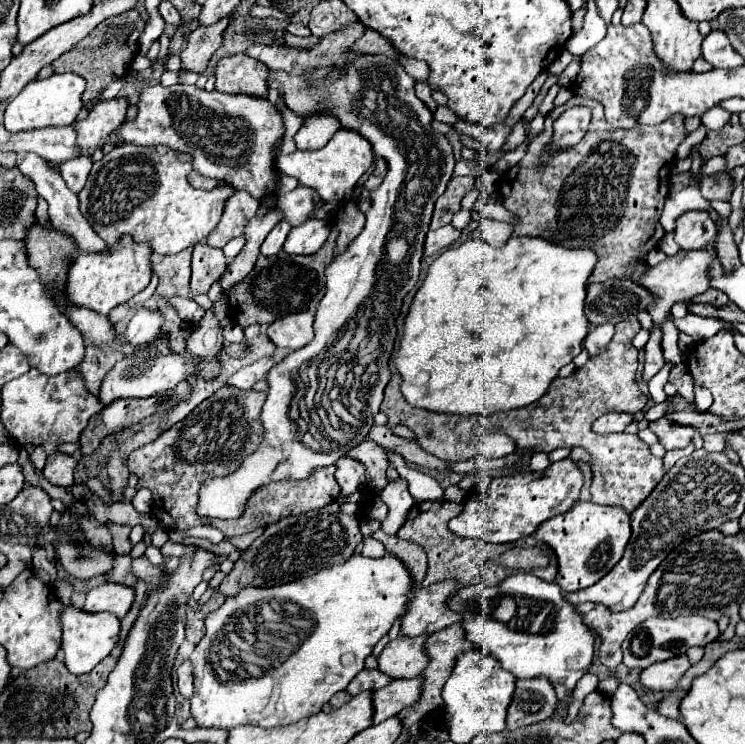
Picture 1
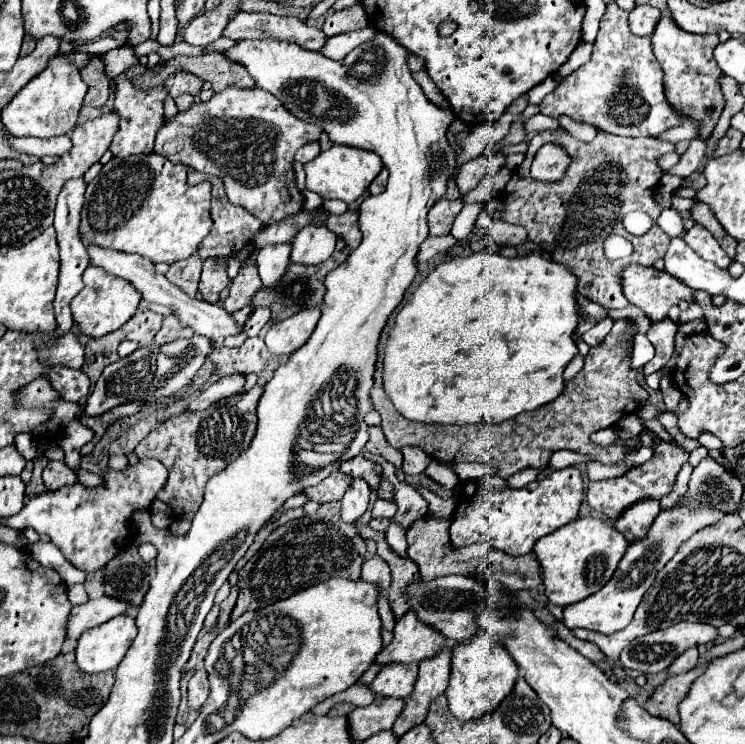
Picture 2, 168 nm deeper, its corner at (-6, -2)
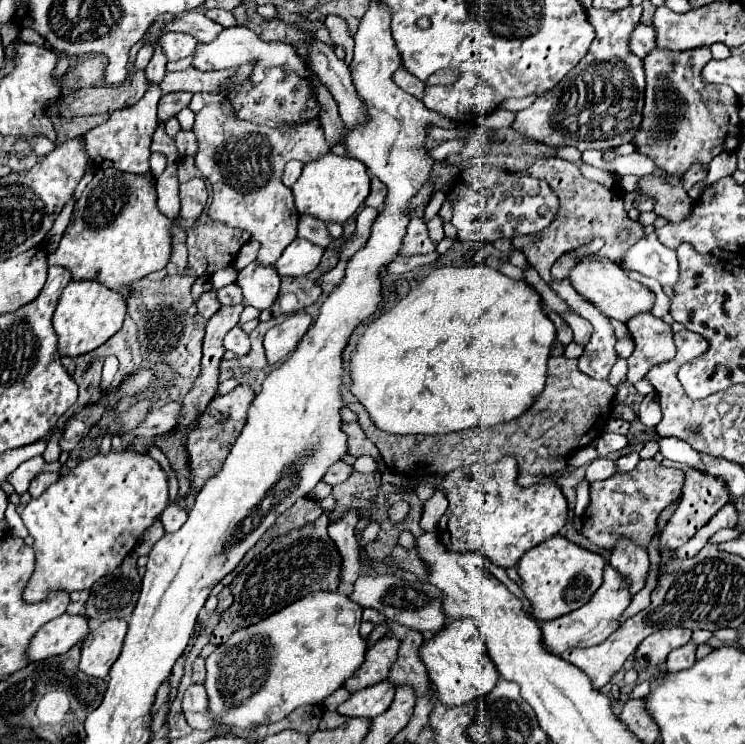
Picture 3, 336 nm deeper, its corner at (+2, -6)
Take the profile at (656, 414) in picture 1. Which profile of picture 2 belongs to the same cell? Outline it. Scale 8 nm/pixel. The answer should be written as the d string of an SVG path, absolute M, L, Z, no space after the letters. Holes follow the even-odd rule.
M635 414L627 415L627 417L620 419L617 423L617 427L621 429L619 439L626 441L628 439L637 437L643 430L641 423L642 420Z

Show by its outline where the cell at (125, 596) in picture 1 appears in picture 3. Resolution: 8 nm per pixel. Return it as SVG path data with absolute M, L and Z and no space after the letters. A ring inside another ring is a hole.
M61 615L45 623L27 647L27 659L41 661L53 655L63 655L71 645L81 641L89 633L89 621L83 615Z

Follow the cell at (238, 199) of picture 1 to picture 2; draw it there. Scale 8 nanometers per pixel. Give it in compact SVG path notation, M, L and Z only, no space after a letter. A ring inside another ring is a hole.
M189 171L189 185L197 185L199 181L209 181L213 185L213 199L211 199L211 217L213 217L213 229L211 233L201 241L199 245L199 257L207 259L207 257L227 257L237 253L241 247L245 247L245 243L251 239L251 235L261 227L259 219L255 219L255 215L251 215L247 209L243 207L233 207L233 203L227 199L225 187L219 179L215 177L207 177L195 171Z

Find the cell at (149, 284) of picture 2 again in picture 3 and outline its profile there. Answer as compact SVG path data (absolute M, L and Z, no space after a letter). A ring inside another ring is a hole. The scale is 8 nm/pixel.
M235 327L227 333L225 337L225 349L233 351L237 357L243 357L251 351L251 343L249 343L249 335L243 333L241 327Z

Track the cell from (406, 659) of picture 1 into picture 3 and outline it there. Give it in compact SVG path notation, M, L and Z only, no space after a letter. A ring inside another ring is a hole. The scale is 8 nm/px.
M381 681L377 685L371 685L367 689L361 689L353 693L345 703L337 707L339 715L345 717L363 717L363 719L375 719L387 707L391 705L395 695L395 689L391 689L389 681Z

